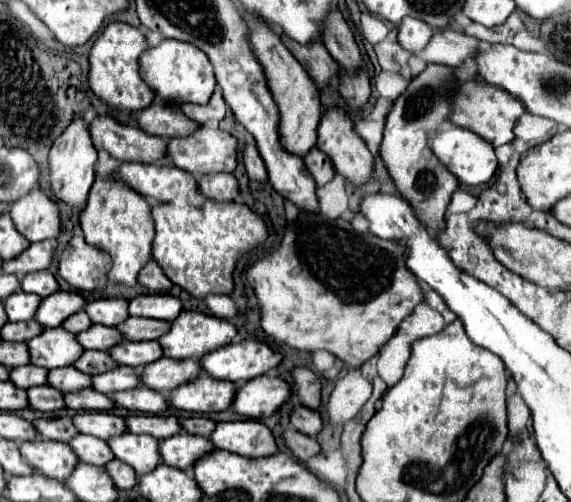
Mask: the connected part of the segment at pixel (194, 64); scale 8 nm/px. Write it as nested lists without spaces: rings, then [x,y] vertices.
[[[164,39],[158,47],[146,49],[140,55],[140,77],[150,89],[154,89],[156,97],[173,105],[174,103],[205,105],[216,83],[214,67],[210,59],[206,57],[206,53],[202,53],[190,43],[180,43],[176,39]]]

